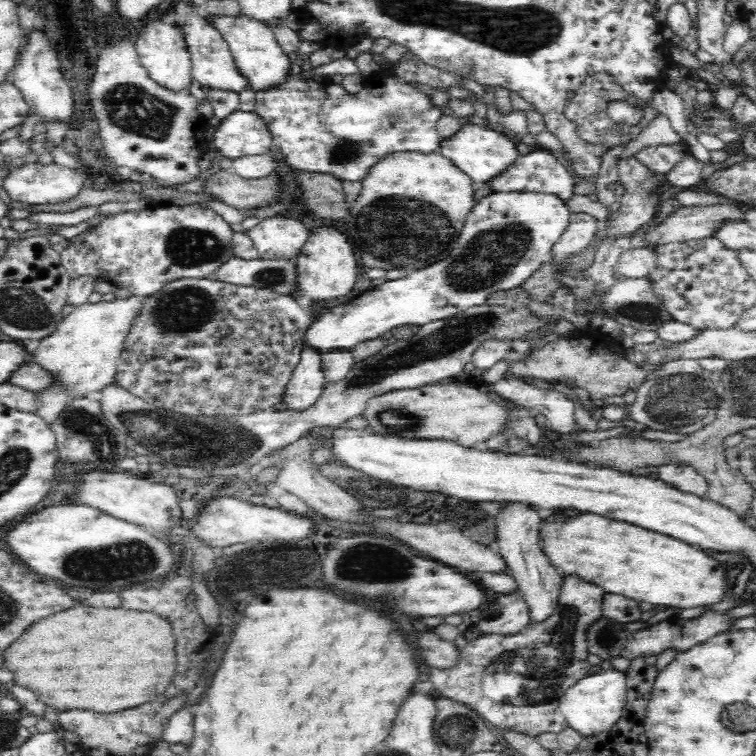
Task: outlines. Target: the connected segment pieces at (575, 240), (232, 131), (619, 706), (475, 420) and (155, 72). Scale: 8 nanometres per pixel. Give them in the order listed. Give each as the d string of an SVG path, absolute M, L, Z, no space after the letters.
M571 212L570 224L553 247L551 255L566 256L566 252L580 252L593 240L600 226L602 223L591 214Z
M238 109L216 125L214 146L228 160L268 152L273 138L264 119L255 111Z
M600 670L596 674L584 676L570 685L560 697L559 709L566 723L583 736L594 736L608 730L626 706L626 674L612 670Z
M440 382L374 396L362 414L370 431L379 436L394 436L406 440L450 440L472 449L481 447L490 438L516 424L515 414L518 409L528 411L532 419L539 414L537 408L497 397L484 386L474 388L470 386L470 382Z
M150 21L142 28L134 41L135 49L139 54L139 61L147 70L148 76L155 83L158 83L160 88L173 94L190 90L193 80L192 65L182 32L179 32L173 25L161 21Z

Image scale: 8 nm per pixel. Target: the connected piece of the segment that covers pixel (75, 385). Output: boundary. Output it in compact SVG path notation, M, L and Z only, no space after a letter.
M131 295L127 298L115 298L112 301L100 300L96 303L86 303L74 306L73 312L65 316L65 319L57 326L57 331L53 335L42 339L37 348L37 363L50 372L57 372L65 386L66 391L54 387L53 389L39 393L40 410L39 415L46 421L48 425L52 425L62 412L62 406L72 400L72 397L86 397L89 392L100 392L111 384L116 383L115 376L117 366L122 354L125 350L125 342L133 324L137 321L137 316L141 314L145 303L144 296Z

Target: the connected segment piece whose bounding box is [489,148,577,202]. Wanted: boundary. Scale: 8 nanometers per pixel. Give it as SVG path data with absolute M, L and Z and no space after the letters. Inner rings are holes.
M545 148L520 155L506 174L490 181L489 185L492 191L498 192L554 192L566 202L577 196L574 193L576 180L572 174Z

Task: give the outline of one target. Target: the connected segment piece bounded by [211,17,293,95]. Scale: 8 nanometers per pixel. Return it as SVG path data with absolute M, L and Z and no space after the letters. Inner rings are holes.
M244 17L228 18L228 20L211 18L211 20L229 44L236 71L238 71L240 78L246 81L246 90L250 90L256 95L265 95L285 87L292 76L290 68L293 63L293 56L286 54L280 48L273 30L264 24L255 23L254 20L247 20Z

